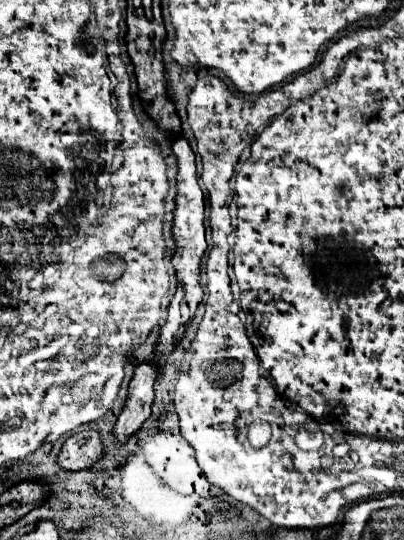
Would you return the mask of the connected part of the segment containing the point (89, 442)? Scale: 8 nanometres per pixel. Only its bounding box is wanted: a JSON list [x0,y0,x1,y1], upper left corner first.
[59,430,103,470]

